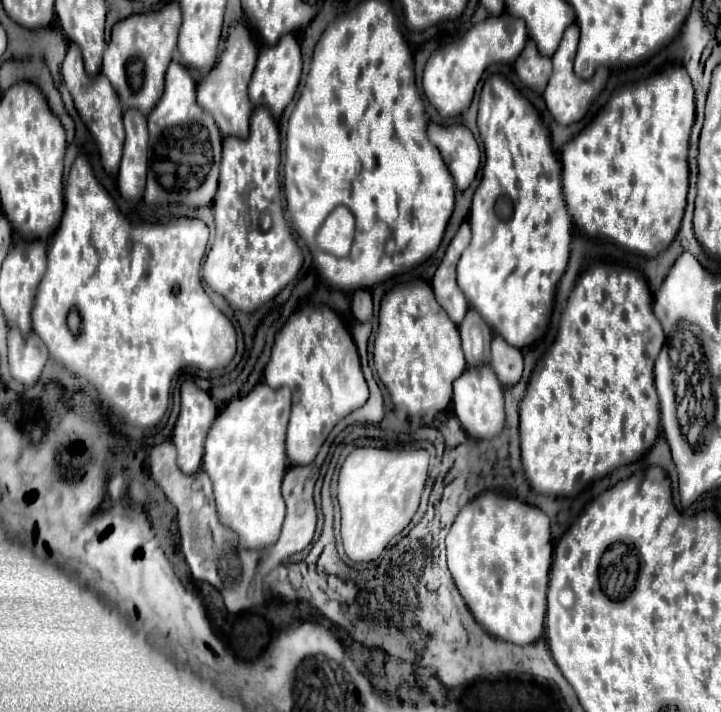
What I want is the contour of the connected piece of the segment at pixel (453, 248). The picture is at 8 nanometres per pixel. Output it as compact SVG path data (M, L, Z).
M463 222L459 226L455 238L447 246L445 256L443 256L441 264L437 266L437 272L431 280L437 302L441 304L441 308L447 312L447 316L455 324L461 324L461 318L465 318L465 314L469 310L467 298L461 292L461 288L457 286L457 278L455 278L457 262L459 262L463 250L469 246L469 240L471 240L471 228L469 228L469 222Z

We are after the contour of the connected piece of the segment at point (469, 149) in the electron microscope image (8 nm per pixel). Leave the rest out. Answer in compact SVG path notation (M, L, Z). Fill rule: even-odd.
M431 122L427 134L429 140L439 148L449 172L455 178L457 188L459 190L469 188L481 164L481 150L473 132L463 122L451 126Z

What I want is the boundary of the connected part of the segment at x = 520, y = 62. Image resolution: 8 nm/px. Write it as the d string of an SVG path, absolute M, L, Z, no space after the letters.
M529 38L527 46L523 48L523 52L515 62L515 72L519 80L537 94L541 94L541 90L545 90L545 82L549 80L549 70L551 70L551 58L539 54L537 44Z

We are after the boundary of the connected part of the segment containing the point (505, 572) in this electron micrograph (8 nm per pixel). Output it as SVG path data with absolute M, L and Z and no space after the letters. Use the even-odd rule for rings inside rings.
M495 492L473 498L447 534L447 566L469 610L491 636L513 644L531 644L543 634L551 552L547 514Z

